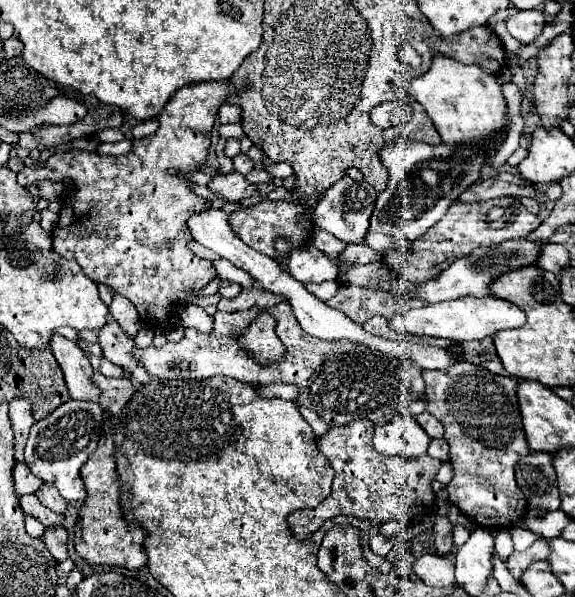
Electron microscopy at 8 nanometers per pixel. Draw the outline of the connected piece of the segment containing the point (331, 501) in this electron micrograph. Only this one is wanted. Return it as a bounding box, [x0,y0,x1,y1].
[289,419,441,539]

